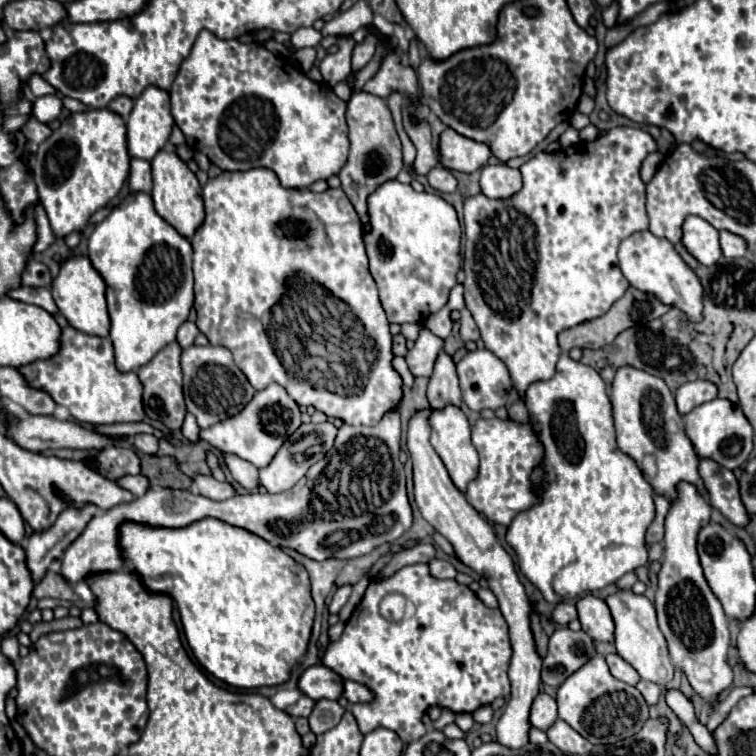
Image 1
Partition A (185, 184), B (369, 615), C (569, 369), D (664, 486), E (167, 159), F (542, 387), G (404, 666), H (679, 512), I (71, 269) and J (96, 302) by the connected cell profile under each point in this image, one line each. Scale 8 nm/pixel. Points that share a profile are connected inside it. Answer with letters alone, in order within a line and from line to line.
A E
B G
C F
D
H
I J

